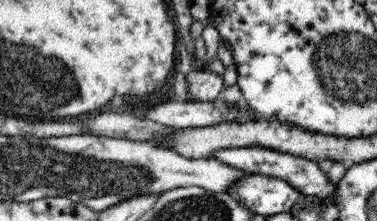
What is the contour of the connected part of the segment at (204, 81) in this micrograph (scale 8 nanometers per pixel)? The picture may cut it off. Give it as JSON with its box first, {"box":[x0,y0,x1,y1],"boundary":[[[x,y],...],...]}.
{"box":[186,68,222,102],"boundary":[[[207,68],[198,71],[186,69],[187,100],[208,102],[214,101],[222,95],[222,77],[209,71]]]}

